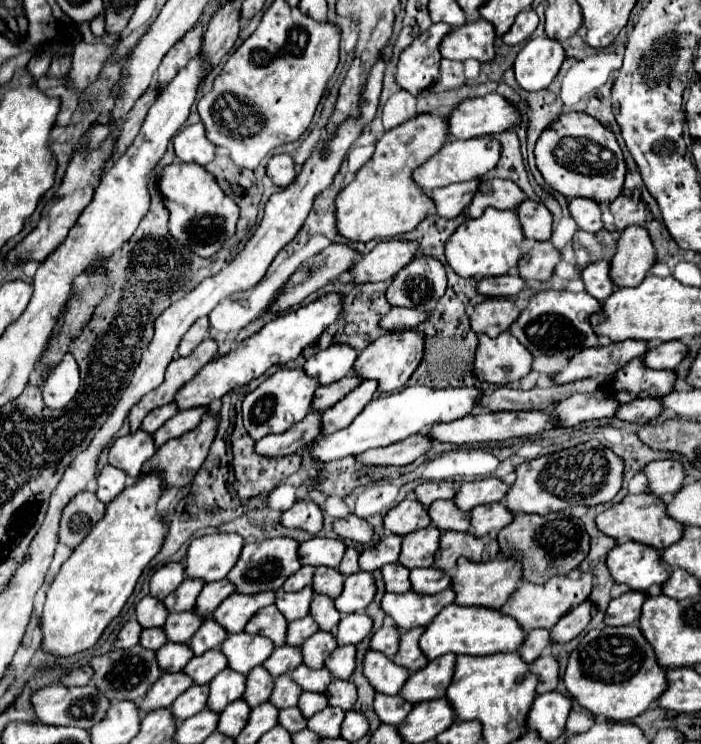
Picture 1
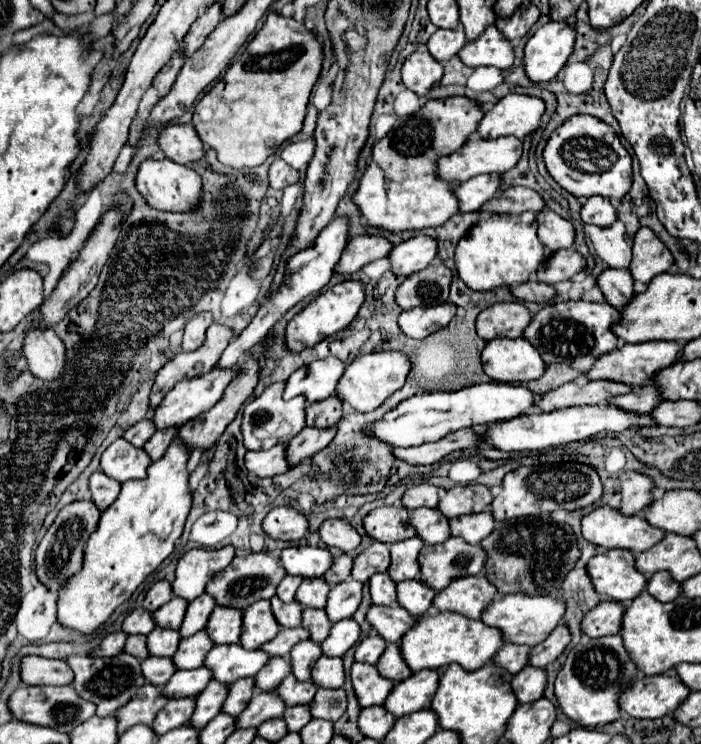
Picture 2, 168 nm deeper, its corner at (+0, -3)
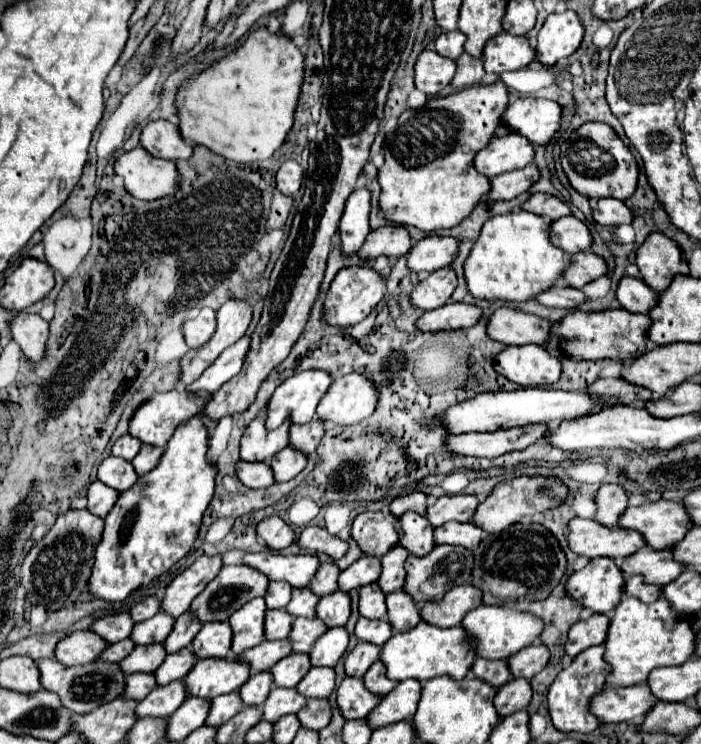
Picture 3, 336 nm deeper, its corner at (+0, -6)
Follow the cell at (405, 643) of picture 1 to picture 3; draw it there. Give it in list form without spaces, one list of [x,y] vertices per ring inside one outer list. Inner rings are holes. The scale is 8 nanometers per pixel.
[[[380,659],[366,671],[364,683],[366,683],[368,691],[378,693],[378,695],[388,695],[398,685],[398,681],[392,681],[386,677],[386,669],[384,669],[384,663]]]

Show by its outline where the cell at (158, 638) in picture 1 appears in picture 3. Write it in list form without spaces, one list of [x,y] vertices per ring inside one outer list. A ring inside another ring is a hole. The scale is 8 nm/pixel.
[[[124,639],[124,641],[118,641],[114,645],[108,647],[108,651],[104,651],[104,655],[100,659],[106,659],[106,661],[116,661],[120,663],[122,659],[126,659],[132,651],[134,651],[136,643],[132,639]]]

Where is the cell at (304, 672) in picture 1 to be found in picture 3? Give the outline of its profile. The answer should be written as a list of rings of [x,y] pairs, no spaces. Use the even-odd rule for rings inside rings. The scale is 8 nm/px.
[[[276,687],[270,691],[266,703],[264,703],[264,719],[270,723],[276,723],[282,715],[288,713],[298,713],[306,705],[306,697],[300,695],[294,689],[284,689]]]

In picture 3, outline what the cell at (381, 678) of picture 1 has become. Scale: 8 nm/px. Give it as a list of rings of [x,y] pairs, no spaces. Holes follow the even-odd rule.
[[[346,677],[338,687],[338,707],[346,721],[364,719],[380,701],[382,697],[368,691],[364,681],[358,677]]]

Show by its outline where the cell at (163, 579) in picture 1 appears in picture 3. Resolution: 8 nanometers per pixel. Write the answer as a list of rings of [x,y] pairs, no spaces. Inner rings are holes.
[[[150,595],[150,597],[142,599],[140,603],[136,603],[136,605],[132,607],[130,615],[132,615],[132,619],[134,619],[136,623],[140,623],[140,621],[146,621],[146,619],[154,617],[158,611],[160,611],[160,599],[158,599],[156,595]]]

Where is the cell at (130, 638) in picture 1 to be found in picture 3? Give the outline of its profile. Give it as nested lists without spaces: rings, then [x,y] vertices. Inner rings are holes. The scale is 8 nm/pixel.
[[[74,631],[56,645],[56,659],[68,667],[78,667],[96,661],[110,643],[104,643],[100,635],[92,631]]]

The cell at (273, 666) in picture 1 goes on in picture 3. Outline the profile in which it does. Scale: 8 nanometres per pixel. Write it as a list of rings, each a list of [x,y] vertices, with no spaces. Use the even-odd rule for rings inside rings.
[[[262,671],[262,673],[256,673],[252,675],[242,687],[240,687],[240,697],[246,705],[256,705],[256,707],[262,707],[264,705],[264,699],[268,697],[270,689],[274,685],[274,679],[272,679],[272,673],[270,671]]]

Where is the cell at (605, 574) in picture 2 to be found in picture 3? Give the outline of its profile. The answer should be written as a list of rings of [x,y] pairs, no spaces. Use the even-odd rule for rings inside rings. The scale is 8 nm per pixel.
[[[608,557],[590,559],[590,563],[572,573],[568,579],[568,593],[582,601],[584,607],[612,615],[624,595],[624,573]]]

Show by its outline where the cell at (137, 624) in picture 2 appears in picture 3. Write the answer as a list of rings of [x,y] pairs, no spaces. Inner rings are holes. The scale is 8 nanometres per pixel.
[[[130,613],[104,617],[92,625],[92,631],[104,637],[108,643],[118,643],[122,639],[128,639],[132,635],[132,629],[134,629],[134,621],[130,619]]]

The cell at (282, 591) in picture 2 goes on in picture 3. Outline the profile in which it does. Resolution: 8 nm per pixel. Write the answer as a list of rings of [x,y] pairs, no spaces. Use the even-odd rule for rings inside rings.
[[[272,581],[264,595],[266,607],[268,609],[284,609],[290,603],[290,595],[292,595],[292,585],[288,585],[284,581]]]

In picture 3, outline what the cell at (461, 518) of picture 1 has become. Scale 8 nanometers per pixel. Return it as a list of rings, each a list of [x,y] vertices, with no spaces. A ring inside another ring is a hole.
[[[408,511],[400,517],[402,525],[402,539],[400,545],[406,547],[412,555],[428,555],[436,545],[434,545],[434,527],[424,515],[418,515],[414,511]]]

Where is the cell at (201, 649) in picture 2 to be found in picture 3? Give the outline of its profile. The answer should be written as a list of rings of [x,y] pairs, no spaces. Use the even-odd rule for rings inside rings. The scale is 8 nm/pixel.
[[[190,647],[168,655],[164,665],[160,665],[154,673],[158,685],[166,685],[176,679],[184,679],[184,675],[188,675],[188,671],[196,665],[196,661],[198,661],[198,657],[194,655],[194,651]]]

